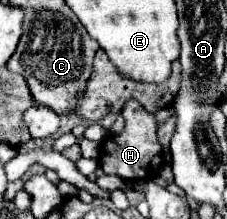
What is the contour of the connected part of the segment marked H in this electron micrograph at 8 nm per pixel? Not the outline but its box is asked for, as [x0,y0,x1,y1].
[100,101,162,181]

